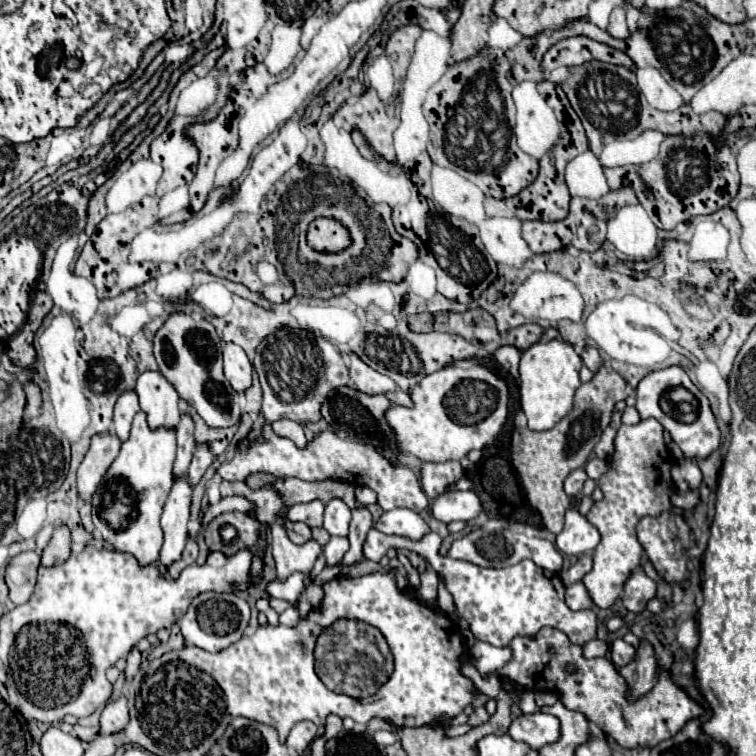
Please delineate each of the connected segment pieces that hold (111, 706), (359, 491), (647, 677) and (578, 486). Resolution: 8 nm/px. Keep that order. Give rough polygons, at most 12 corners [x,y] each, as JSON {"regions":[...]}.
{"regions":[[[126,697],[104,707],[100,733],[112,735],[128,723]],[[356,487],[360,505],[376,503],[376,495],[370,487]],[[640,639],[634,659],[618,671],[632,699],[654,687],[658,661],[652,643]],[[576,469],[564,481],[570,497],[580,495],[588,475]]]}

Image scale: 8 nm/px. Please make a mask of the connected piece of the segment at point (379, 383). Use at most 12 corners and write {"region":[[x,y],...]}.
{"region":[[350,353],[350,383],[368,395],[388,393],[396,383]]}

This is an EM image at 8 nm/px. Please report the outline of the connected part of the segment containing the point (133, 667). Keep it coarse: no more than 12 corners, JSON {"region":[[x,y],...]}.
{"region":[[132,649],[126,657],[126,679],[140,669],[140,651]]}

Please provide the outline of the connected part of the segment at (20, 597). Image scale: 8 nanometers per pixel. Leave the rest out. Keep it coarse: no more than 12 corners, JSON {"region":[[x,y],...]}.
{"region":[[36,551],[12,557],[6,585],[14,605],[26,603],[40,567]]}

